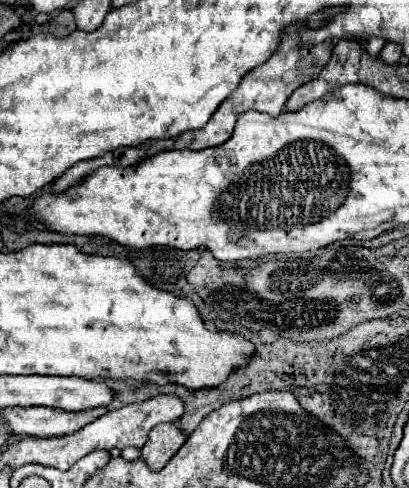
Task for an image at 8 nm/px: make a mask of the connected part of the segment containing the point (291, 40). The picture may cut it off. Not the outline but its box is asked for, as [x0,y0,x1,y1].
[164,27,332,149]

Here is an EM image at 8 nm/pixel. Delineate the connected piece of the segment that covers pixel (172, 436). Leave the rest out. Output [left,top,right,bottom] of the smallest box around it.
[142,423,186,471]

